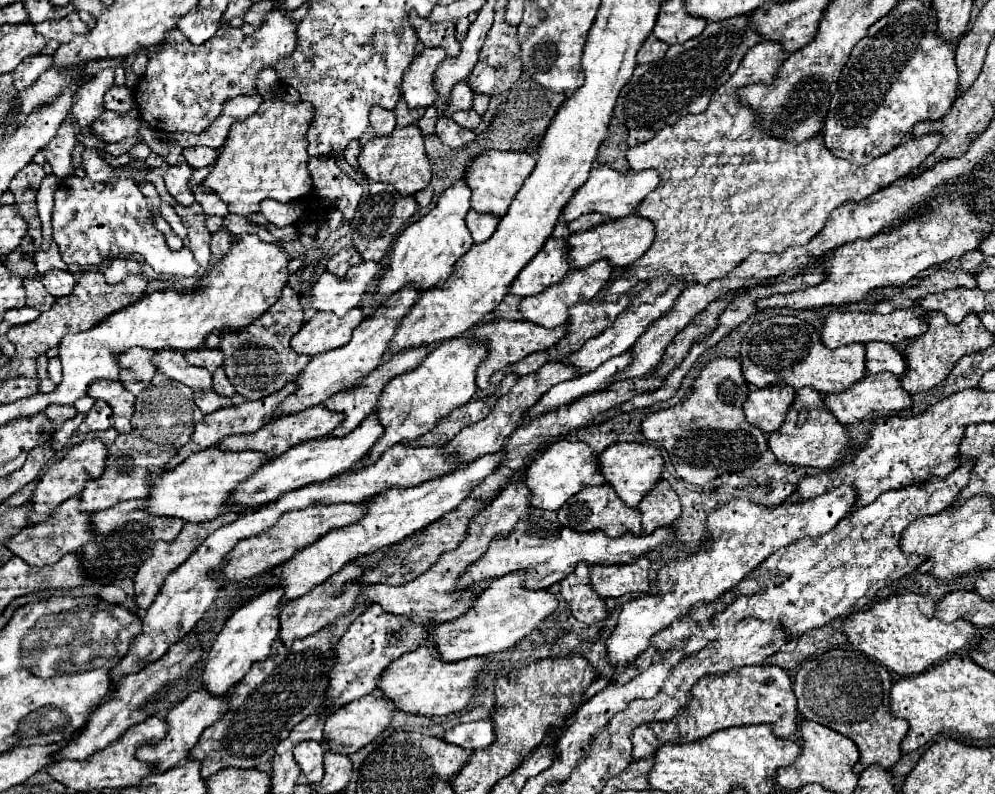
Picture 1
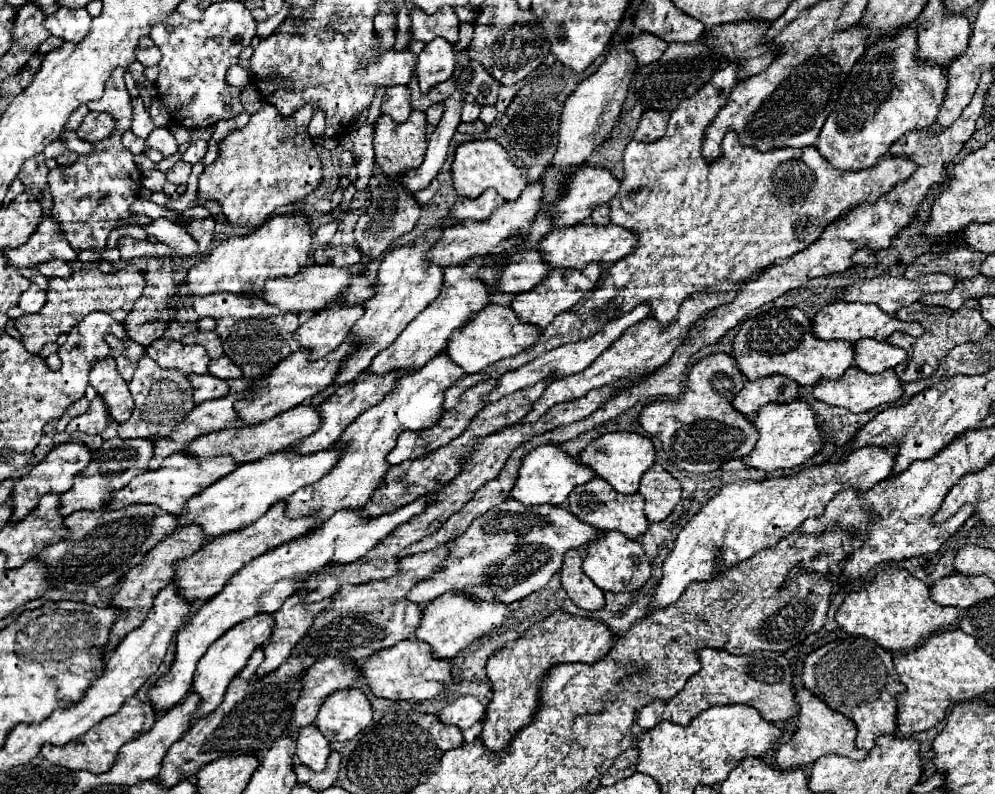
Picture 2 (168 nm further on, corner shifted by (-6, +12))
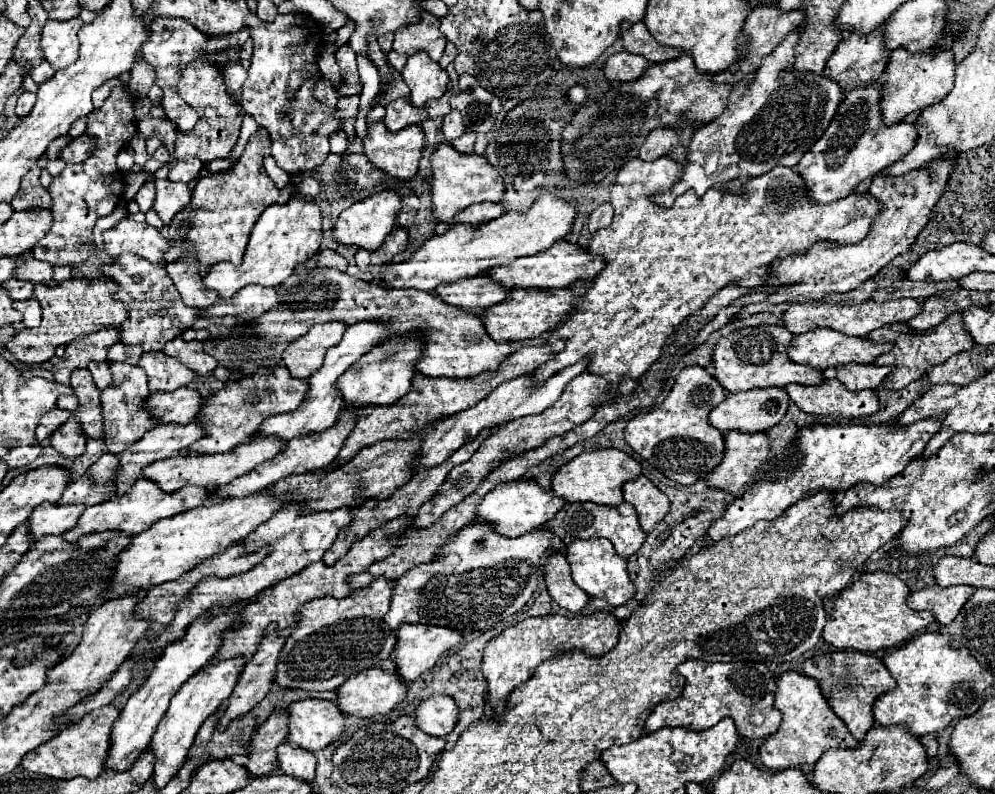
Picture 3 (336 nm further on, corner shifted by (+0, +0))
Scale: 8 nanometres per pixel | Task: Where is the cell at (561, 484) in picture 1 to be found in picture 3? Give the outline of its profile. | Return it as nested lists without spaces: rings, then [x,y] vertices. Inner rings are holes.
[[[520,479],[520,481],[506,481],[498,487],[494,487],[478,507],[478,517],[482,521],[490,521],[496,525],[498,533],[504,533],[506,537],[518,537],[526,531],[532,531],[536,527],[542,527],[546,521],[550,521],[562,507],[564,499],[558,497],[552,491],[546,491],[538,485],[534,479]]]

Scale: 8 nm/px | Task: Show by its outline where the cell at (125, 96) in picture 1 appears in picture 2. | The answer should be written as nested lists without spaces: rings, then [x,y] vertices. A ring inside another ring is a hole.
[[[140,97],[132,99],[132,107],[134,107],[134,115],[132,115],[130,131],[140,139],[148,139],[148,135],[154,131],[154,123],[152,123],[150,115],[146,113],[146,107],[144,107],[142,99]]]

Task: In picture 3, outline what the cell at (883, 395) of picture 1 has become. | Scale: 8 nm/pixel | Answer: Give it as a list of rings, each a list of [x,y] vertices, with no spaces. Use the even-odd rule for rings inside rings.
[[[826,379],[824,385],[786,385],[790,399],[806,413],[832,419],[862,419],[880,409],[876,389],[848,391],[838,379]]]

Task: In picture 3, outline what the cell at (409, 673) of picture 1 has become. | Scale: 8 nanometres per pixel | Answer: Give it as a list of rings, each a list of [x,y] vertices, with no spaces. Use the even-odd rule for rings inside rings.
[[[382,667],[366,669],[354,677],[348,677],[344,685],[338,687],[338,707],[346,715],[356,717],[374,717],[374,715],[386,715],[390,709],[394,709],[398,703],[402,703],[408,695],[408,683],[402,681],[398,671],[386,671]]]

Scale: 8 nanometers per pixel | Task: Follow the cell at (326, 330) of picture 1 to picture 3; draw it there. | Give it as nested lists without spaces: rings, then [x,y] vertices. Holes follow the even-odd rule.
[[[340,321],[312,325],[306,335],[290,343],[282,353],[290,375],[296,379],[308,379],[316,369],[320,369],[326,351],[338,345],[344,331],[346,325],[342,325]]]

